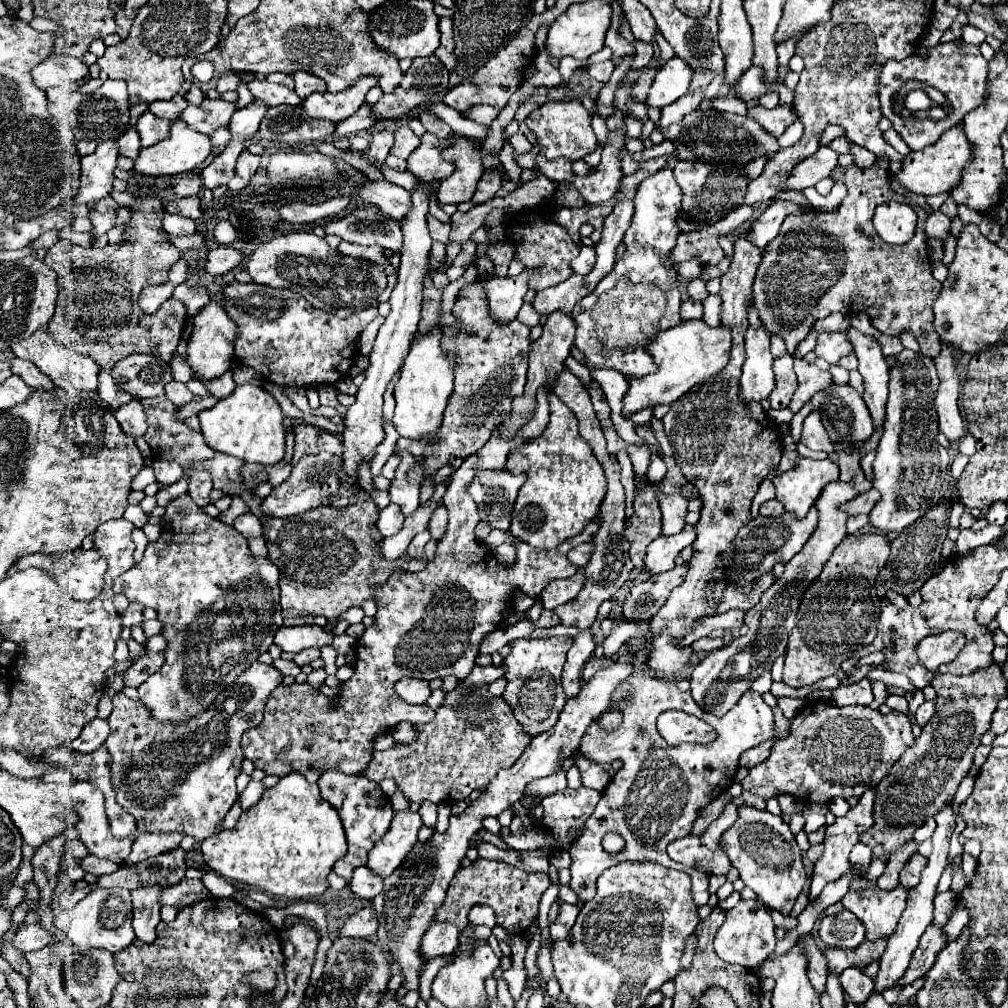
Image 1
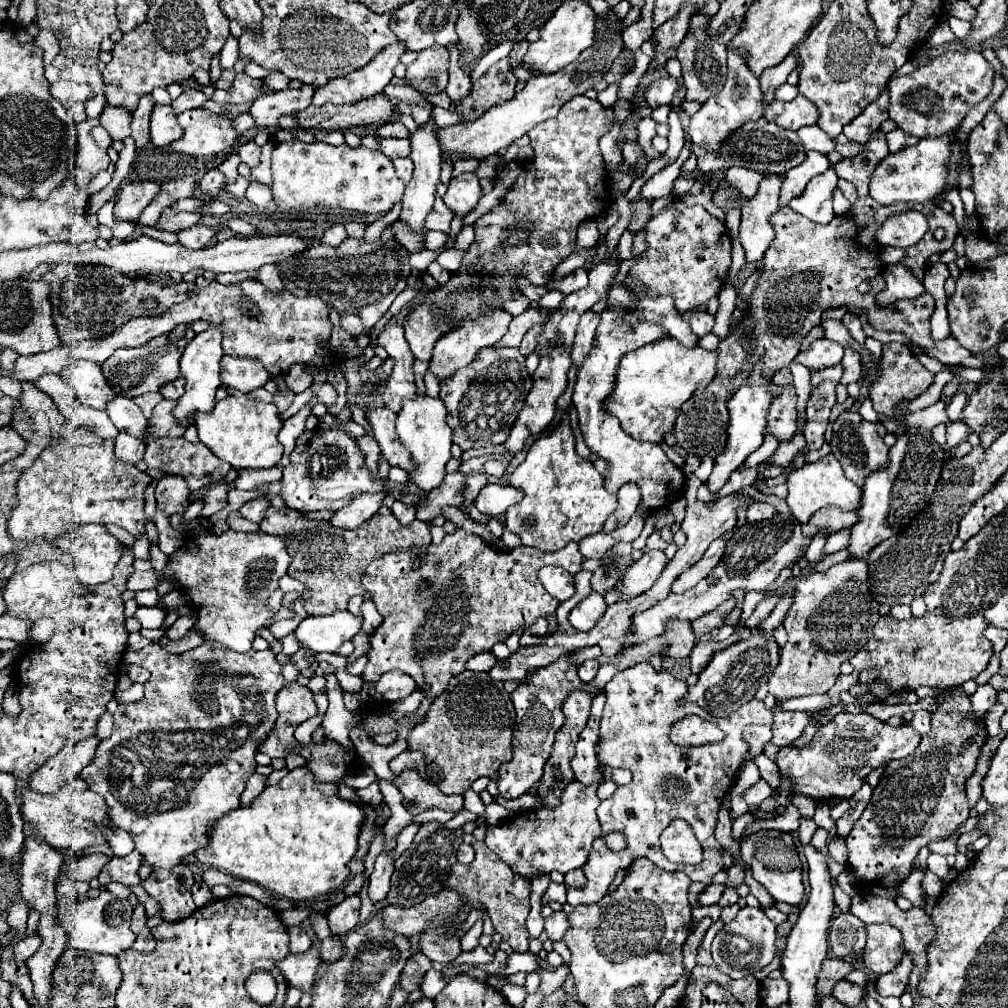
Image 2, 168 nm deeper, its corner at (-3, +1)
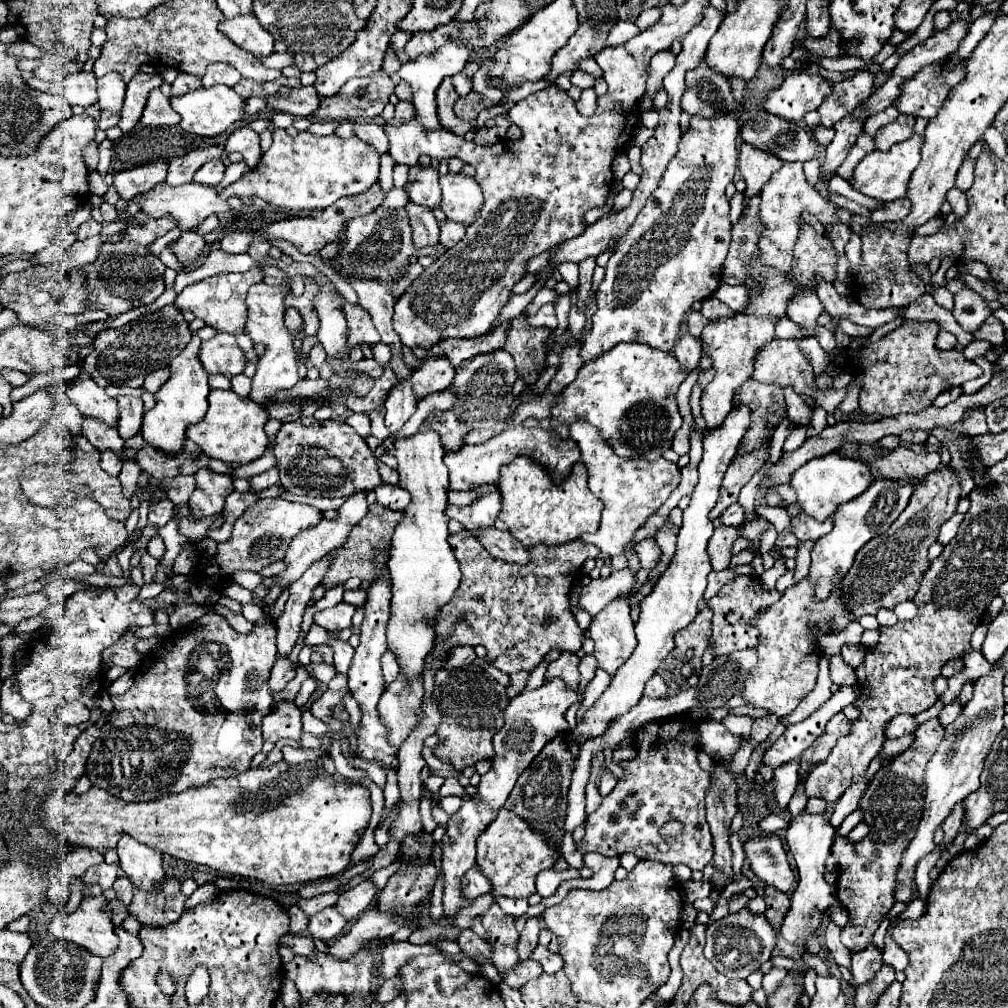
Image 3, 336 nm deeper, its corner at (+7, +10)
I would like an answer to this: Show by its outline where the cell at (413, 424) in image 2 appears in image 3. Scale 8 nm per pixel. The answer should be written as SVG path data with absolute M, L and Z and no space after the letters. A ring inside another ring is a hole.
M433 430L417 432L411 438L397 440L395 450L397 450L397 460L399 460L397 470L401 474L399 486L411 494L411 504L405 508L401 522L395 528L393 542L391 542L391 560L387 564L391 580L393 580L391 618L387 622L387 648L395 654L399 666L403 670L405 682L413 684L419 678L419 674L423 672L423 664L425 664L427 654L435 646L435 638L437 638L435 624L437 624L441 606L445 606L451 600L451 596L455 594L459 580L461 580L461 570L459 570L459 562L447 542L449 518L445 516L445 508L447 508L449 476L447 476L447 466L443 464L443 446L439 442L439 434L435 434Z

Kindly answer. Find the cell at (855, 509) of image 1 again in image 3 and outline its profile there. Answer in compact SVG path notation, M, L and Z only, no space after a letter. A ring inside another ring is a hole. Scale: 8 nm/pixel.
M809 516L809 518L805 520L805 526L807 526L807 534L795 534L799 542L807 542L807 540L819 540L821 536L825 536L825 534L831 530L833 520L831 520L831 518L827 518L827 522L817 522L815 518L811 518L811 516Z

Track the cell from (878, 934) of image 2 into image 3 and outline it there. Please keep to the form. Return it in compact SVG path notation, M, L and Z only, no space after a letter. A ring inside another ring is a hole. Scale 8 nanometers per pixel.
M869 944L865 950L853 954L853 964L851 964L851 986L857 988L861 984L871 982L875 972L881 968L881 950L877 950L873 944Z

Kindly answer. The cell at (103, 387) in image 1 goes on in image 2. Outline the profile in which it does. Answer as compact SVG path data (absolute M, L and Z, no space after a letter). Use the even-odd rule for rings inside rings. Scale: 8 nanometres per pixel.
M115 395L107 403L107 415L115 427L125 429L125 431L133 431L133 435L141 437L141 427L145 427L145 417L141 415L141 409L133 403L133 399L127 399L123 395Z

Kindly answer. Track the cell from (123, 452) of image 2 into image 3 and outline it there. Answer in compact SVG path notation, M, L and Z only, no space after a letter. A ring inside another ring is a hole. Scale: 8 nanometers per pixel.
M105 450L105 452L101 454L99 466L101 466L109 476L119 476L119 472L121 472L121 462L119 462L119 458L115 458L115 452L113 452L113 450Z

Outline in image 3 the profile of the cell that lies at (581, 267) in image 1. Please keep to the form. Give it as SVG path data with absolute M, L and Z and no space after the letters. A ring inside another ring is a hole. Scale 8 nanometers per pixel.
M565 262L563 266L559 266L559 272L563 276L563 280L573 288L579 284L579 268L577 264L571 264L571 262Z

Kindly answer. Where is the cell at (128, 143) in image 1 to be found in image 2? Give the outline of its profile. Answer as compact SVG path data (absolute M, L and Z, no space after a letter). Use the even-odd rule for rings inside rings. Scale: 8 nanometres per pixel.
M151 95L141 97L139 107L133 111L133 121L131 121L131 137L135 139L135 147L143 149L149 143L149 115L153 109L153 99Z

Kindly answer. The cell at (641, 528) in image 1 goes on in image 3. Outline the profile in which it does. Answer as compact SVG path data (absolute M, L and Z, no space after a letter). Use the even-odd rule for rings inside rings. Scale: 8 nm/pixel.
M641 540L635 546L635 550L637 550L639 558L641 558L643 568L647 568L647 570L655 568L659 564L659 560L661 560L661 550L659 550L657 542L653 542L653 540Z

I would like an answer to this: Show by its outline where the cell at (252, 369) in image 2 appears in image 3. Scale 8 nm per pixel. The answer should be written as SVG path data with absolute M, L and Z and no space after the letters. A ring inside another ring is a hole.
M217 334L211 340L205 340L199 348L199 360L207 374L223 374L227 378L233 378L235 374L241 374L245 368L245 354L237 346L235 336L231 334Z

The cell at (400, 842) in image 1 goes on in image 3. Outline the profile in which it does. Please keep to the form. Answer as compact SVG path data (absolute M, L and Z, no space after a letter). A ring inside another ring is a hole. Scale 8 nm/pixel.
M363 880L361 884L357 884L355 888L343 892L335 904L335 908L343 914L345 920L355 920L359 918L371 904L373 896L375 896L375 886L369 880Z

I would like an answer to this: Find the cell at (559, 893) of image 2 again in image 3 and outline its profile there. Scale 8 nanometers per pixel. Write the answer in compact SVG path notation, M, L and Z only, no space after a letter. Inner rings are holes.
M498 896L495 898L495 902L503 909L503 911L513 917L520 917L525 914L530 907L526 900L513 899L508 897Z

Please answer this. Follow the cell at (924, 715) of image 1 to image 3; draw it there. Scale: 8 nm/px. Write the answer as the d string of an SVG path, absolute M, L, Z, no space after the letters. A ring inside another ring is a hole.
M901 714L901 716L895 716L895 718L887 724L885 736L887 736L889 740L893 740L893 738L901 738L901 736L913 734L913 732L915 732L915 718Z

